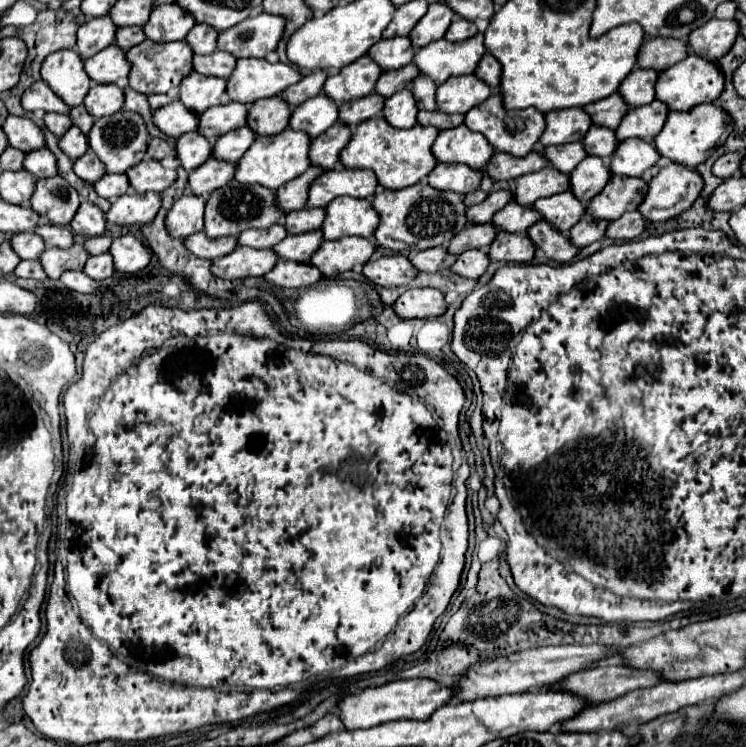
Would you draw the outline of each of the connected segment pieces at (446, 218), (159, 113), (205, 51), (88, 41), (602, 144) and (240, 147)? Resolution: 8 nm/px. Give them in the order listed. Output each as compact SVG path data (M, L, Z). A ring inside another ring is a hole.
M425 181L415 183L413 187L405 187L401 191L385 191L383 187L377 187L373 207L379 213L375 239L381 247L387 247L387 239L403 241L405 245L417 249L447 247L449 239L453 239L453 235L457 235L457 231L467 225L463 199L451 191L437 191Z
M173 101L153 111L153 125L167 137L177 139L183 133L197 129L197 117L193 115L193 111L185 111L181 103Z
M201 23L197 27L193 27L187 37L185 37L185 43L191 47L193 53L197 55L209 55L213 53L217 47L217 31L213 31L213 27Z
M107 15L97 19L87 19L77 31L79 57L89 59L91 55L109 47L113 43L113 31L117 31L117 27L113 27L113 21Z
M597 125L589 127L589 131L585 133L585 139L581 143L583 143L587 155L595 155L601 159L611 157L617 147L617 139L615 139L613 131L607 127L597 127Z
M239 127L235 131L229 131L217 139L217 143L213 145L211 157L237 163L237 159L241 159L241 155L249 149L249 143L253 143L253 139L255 135L253 131L249 131L249 127Z

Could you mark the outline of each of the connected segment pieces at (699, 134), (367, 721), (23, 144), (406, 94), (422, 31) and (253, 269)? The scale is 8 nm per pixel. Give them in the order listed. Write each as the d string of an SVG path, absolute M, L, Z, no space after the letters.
M703 103L701 107L693 107L693 111L685 113L669 111L663 129L653 139L653 145L659 155L693 169L703 163L711 151L723 143L723 139L729 137L729 131L729 115L725 115L725 111L717 111L717 107L711 103Z
M399 679L385 683L381 687L367 687L361 693L345 695L339 703L341 721L347 729L369 729L381 723L399 721L399 719L417 719L425 721L433 715L435 709L447 705L457 695L455 685L443 685L433 679Z
M9 115L1 129L5 131L9 145L19 151L33 151L45 147L45 137L31 119Z
M403 89L389 97L383 105L381 115L397 129L409 129L417 123L417 105L413 103L413 95L409 89Z
M437 1L437 3L429 5L429 11L425 13L425 17L409 33L413 47L425 47L431 41L443 39L453 17L455 17L453 11L449 11L449 7L445 7L445 3Z
M235 247L229 255L223 255L211 263L211 273L221 279L245 279L261 277L277 263L277 255L271 249L259 251L249 247Z

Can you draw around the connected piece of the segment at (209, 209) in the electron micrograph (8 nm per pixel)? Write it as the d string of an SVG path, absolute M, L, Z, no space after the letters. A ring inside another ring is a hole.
M229 181L225 187L213 191L205 205L205 235L209 239L215 237L237 237L241 231L251 227L269 227L275 225L285 213L273 207L273 191L265 191L265 187L245 187L243 183Z

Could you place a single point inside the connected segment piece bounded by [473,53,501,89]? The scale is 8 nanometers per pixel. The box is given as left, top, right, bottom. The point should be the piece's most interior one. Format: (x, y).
(488, 70)

